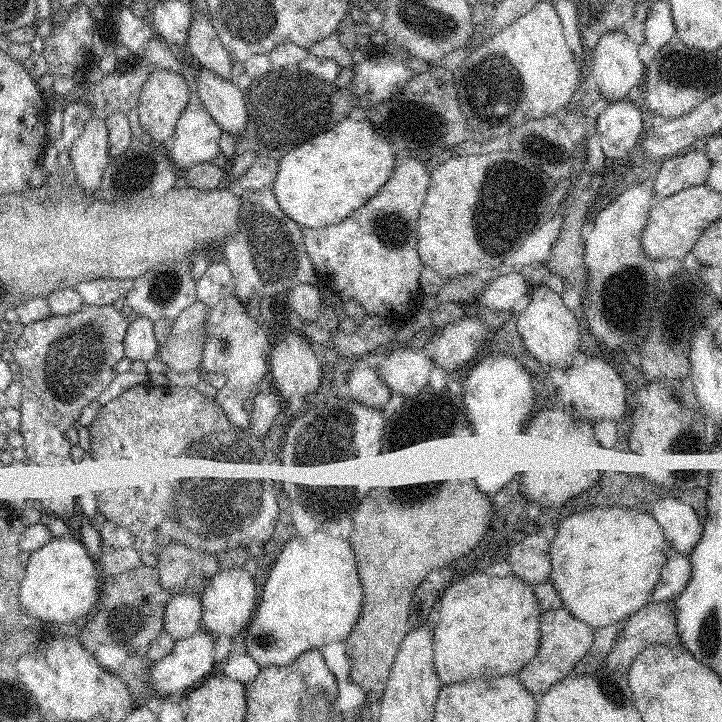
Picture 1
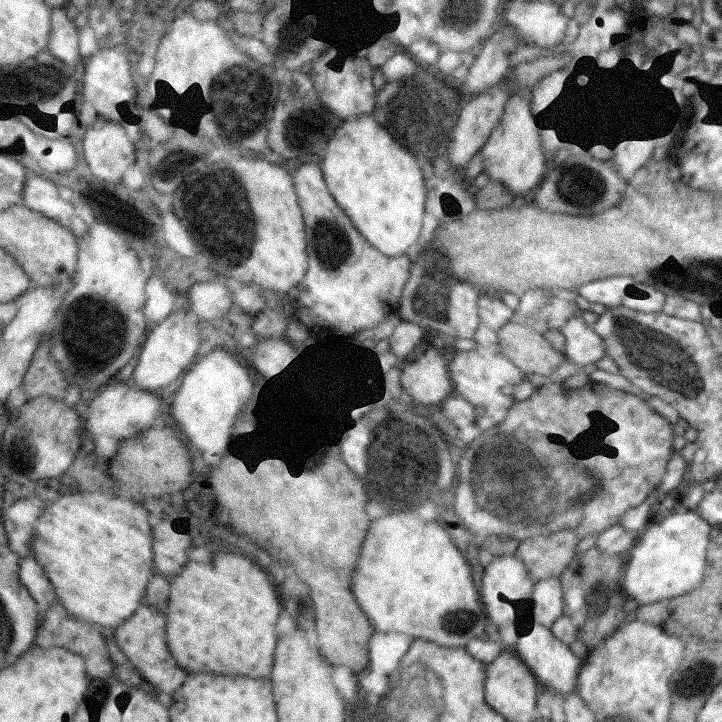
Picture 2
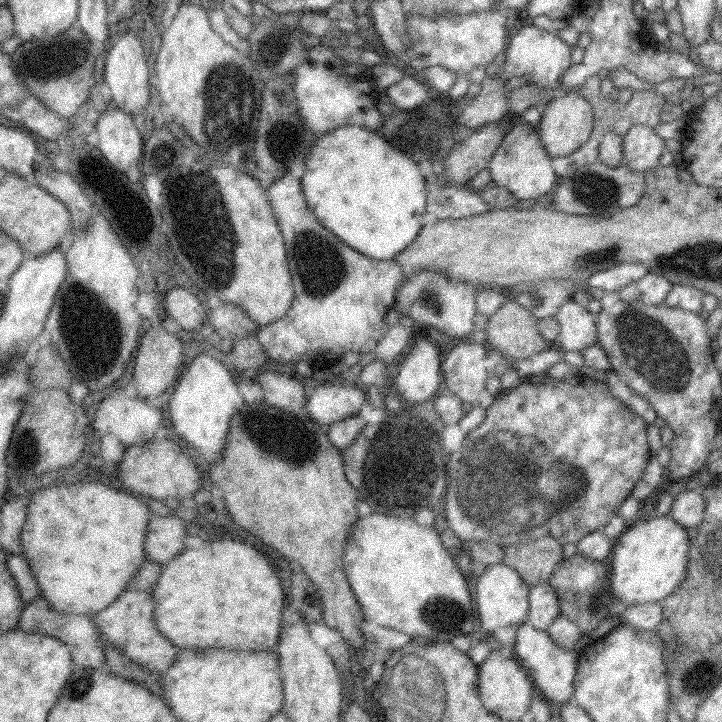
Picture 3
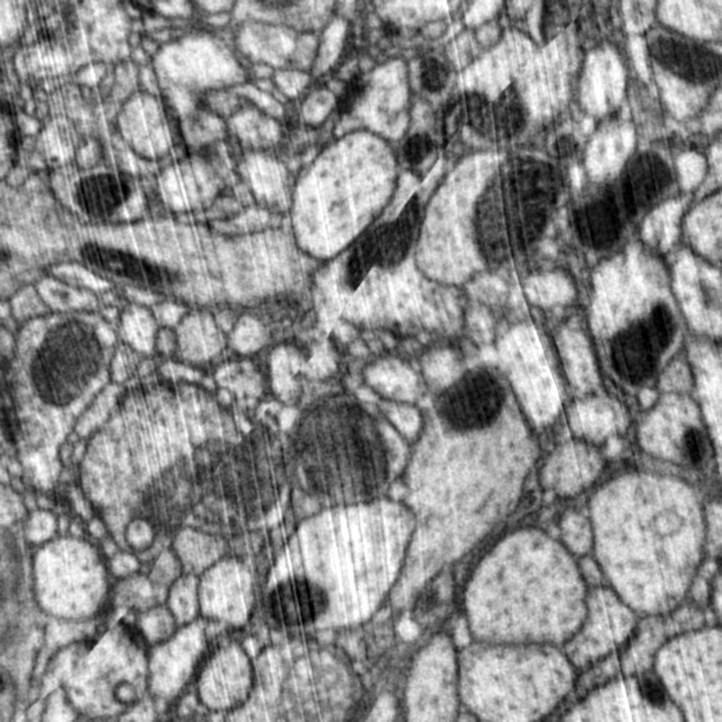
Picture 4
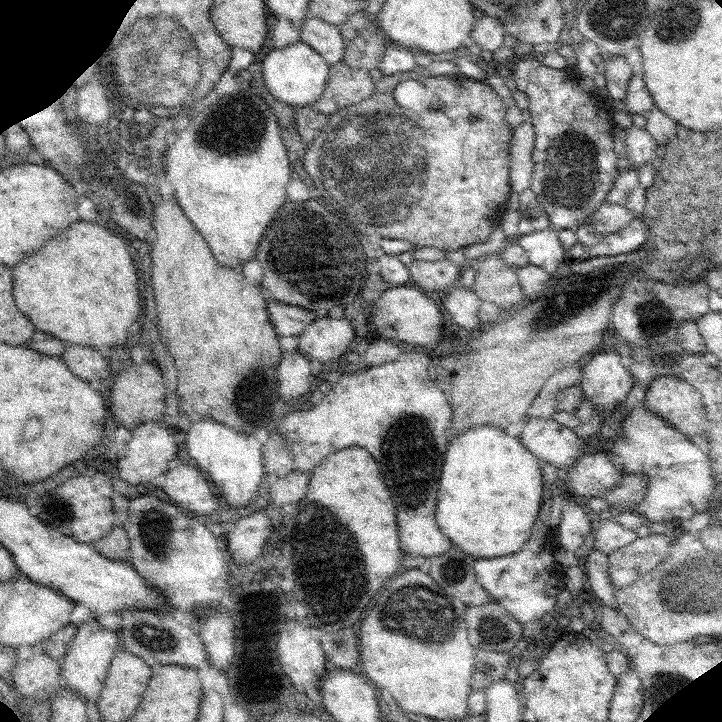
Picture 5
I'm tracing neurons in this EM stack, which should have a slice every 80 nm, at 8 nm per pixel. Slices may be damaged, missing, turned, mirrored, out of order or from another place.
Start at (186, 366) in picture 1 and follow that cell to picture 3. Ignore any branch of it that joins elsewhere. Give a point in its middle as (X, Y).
(512, 330)

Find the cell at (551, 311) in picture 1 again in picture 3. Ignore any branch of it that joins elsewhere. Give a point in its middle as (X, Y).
(160, 354)

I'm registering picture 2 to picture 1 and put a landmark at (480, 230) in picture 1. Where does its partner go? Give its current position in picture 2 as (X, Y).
(249, 236)

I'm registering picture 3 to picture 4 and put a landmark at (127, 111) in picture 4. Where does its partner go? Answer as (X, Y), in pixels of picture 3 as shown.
(586, 112)

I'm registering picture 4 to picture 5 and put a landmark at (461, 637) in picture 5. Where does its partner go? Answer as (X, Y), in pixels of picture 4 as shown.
(463, 92)

